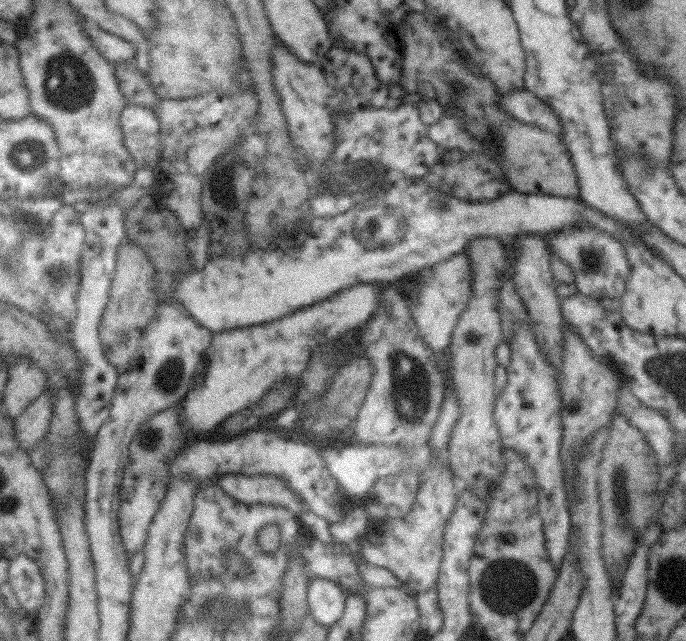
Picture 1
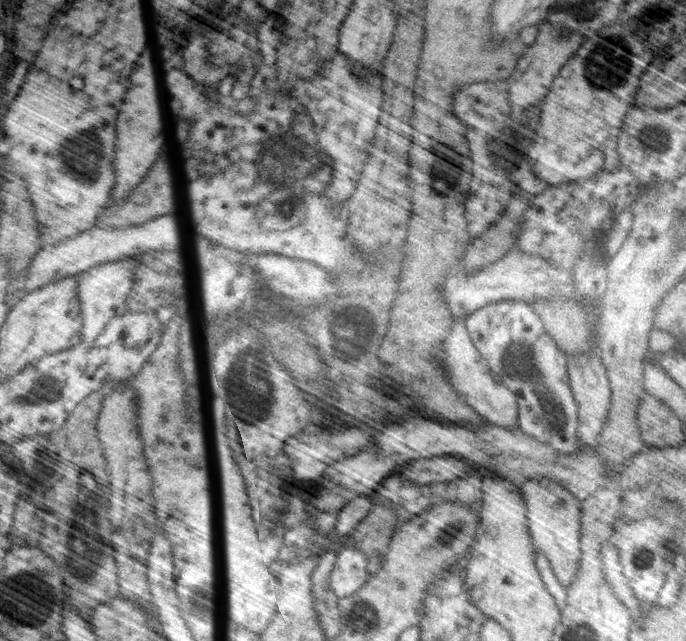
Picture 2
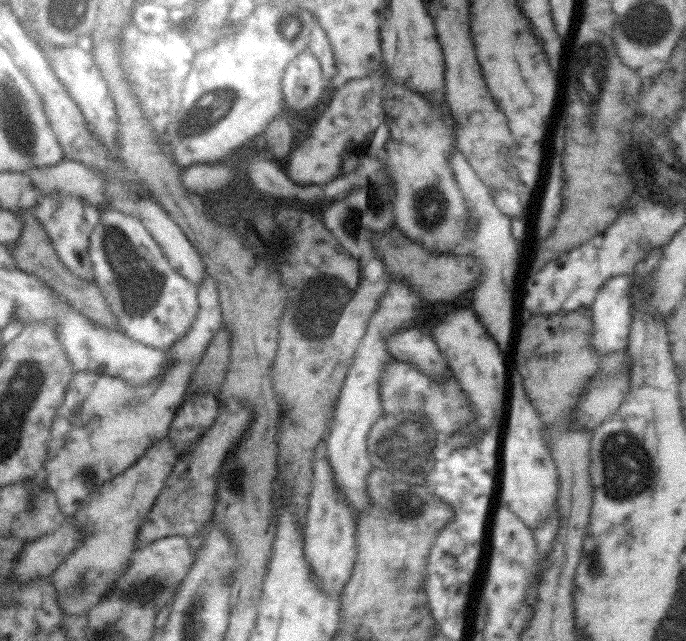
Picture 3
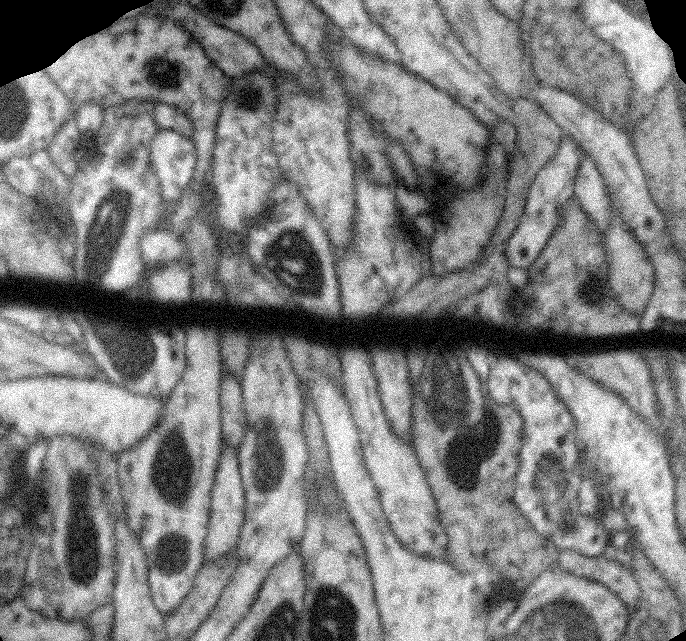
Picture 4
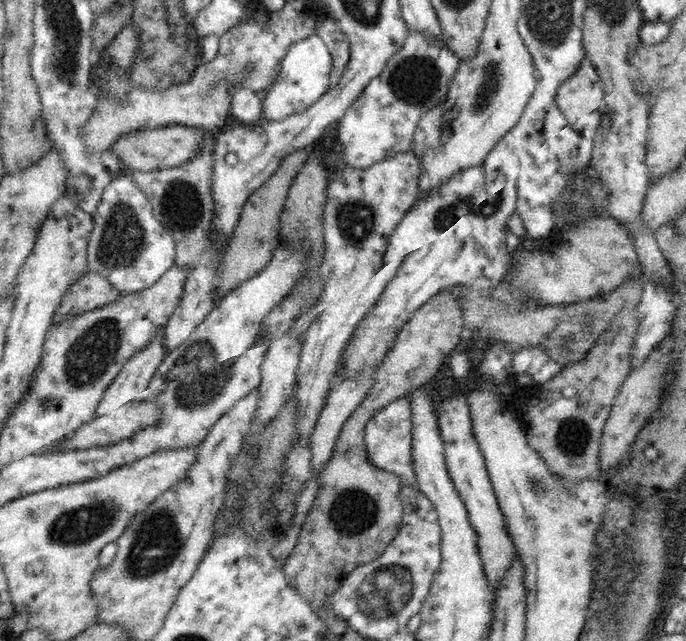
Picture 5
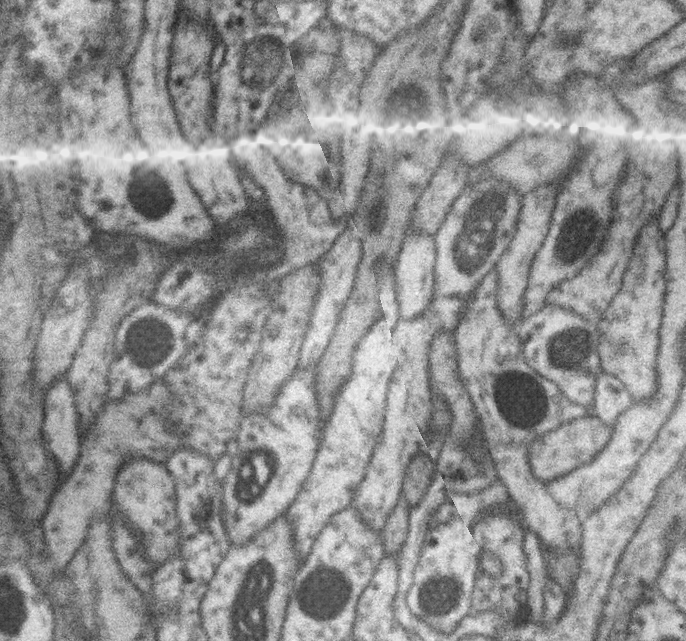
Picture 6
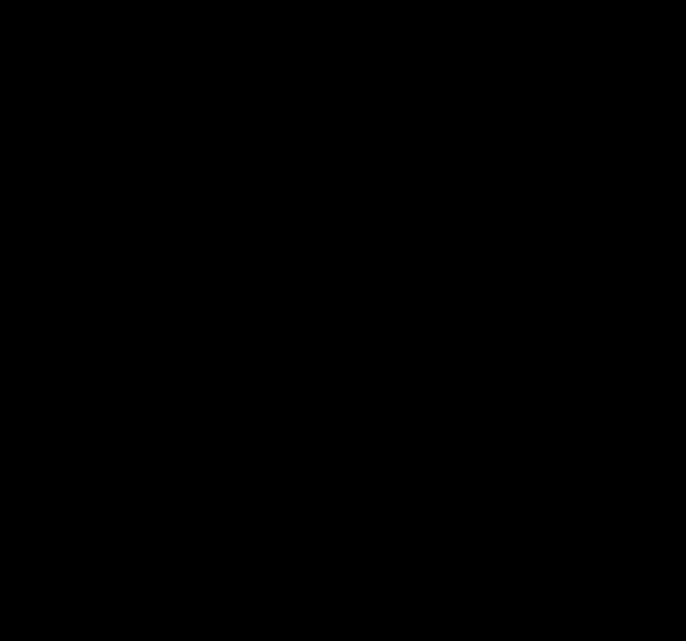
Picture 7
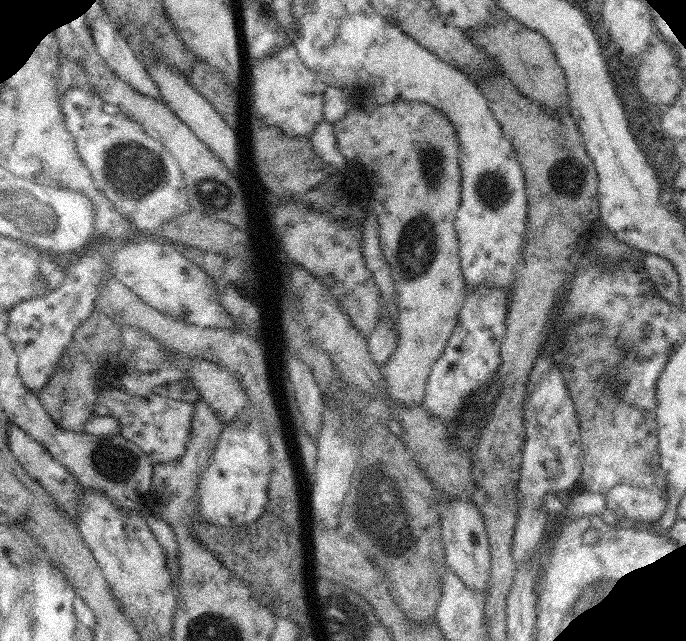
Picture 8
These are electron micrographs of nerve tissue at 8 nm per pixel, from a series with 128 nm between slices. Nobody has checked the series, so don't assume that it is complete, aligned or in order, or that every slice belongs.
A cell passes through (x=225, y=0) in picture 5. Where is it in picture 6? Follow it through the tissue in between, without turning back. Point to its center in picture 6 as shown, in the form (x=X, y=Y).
(x=486, y=624)

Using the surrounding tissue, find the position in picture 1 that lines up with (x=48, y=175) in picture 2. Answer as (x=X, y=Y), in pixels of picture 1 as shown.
(x=662, y=157)

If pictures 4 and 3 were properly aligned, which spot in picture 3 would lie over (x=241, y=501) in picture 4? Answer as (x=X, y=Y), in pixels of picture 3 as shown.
(x=170, y=463)

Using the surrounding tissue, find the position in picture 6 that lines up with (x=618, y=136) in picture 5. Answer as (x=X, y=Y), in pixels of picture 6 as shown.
(x=136, y=556)

